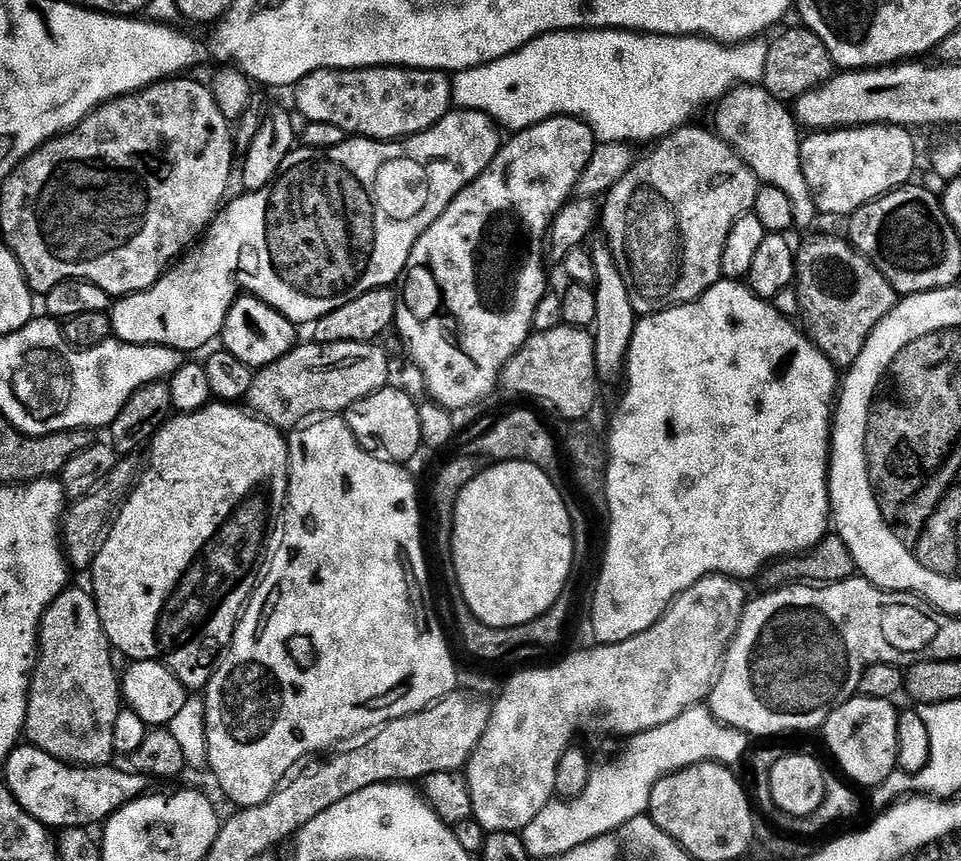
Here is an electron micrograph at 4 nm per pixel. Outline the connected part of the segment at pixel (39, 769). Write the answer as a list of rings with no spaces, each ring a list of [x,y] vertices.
[[[27,742],[21,743],[8,755],[2,772],[3,783],[8,785],[10,794],[14,794],[18,806],[49,830],[95,829],[95,824],[96,827],[103,825],[122,806],[145,795],[150,787],[147,776],[126,774],[112,764],[99,764],[96,768],[64,764]]]

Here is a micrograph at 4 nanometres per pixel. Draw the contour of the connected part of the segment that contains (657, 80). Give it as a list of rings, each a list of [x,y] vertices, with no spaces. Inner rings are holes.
[[[587,29],[575,32],[547,32],[536,40],[532,40],[520,48],[514,54],[495,60],[489,64],[483,64],[477,68],[467,68],[452,76],[452,102],[457,109],[466,112],[481,112],[496,121],[501,129],[509,128],[509,133],[515,134],[533,128],[535,124],[541,124],[543,120],[553,120],[555,116],[575,116],[590,125],[596,133],[597,141],[605,144],[626,144],[637,146],[643,140],[659,142],[671,132],[679,128],[691,125],[692,120],[707,104],[715,105],[723,101],[737,86],[752,86],[763,81],[766,70],[766,58],[768,57],[768,44],[764,42],[748,42],[743,46],[721,46],[707,37],[695,36],[664,36],[650,35],[643,32],[625,32],[621,29]]]

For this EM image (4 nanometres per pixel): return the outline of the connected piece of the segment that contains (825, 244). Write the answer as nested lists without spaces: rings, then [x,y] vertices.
[[[844,238],[814,240],[804,249],[801,247],[796,254],[796,280],[801,284],[798,292],[802,297],[803,307],[808,307],[807,331],[810,339],[822,350],[822,354],[826,354],[828,361],[840,370],[847,370],[855,364],[870,334],[894,311],[898,303],[898,293],[890,286],[887,278]]]

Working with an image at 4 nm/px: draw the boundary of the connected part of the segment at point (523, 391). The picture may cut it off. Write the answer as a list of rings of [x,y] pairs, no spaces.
[[[561,326],[529,336],[524,344],[504,367],[503,387],[520,396],[533,396],[553,404],[568,422],[580,422],[592,412],[596,404],[596,355],[593,333],[583,328]]]

